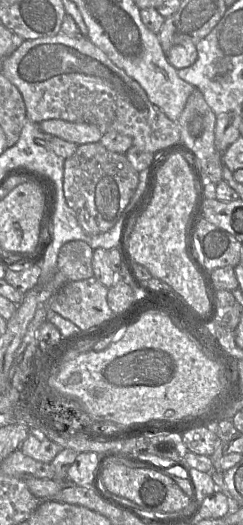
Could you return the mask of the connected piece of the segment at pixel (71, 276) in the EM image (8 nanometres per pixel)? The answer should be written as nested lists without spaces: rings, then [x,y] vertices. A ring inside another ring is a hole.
[[[73,240],[59,250],[57,267],[68,281],[81,281],[93,277],[94,250],[84,241]]]

